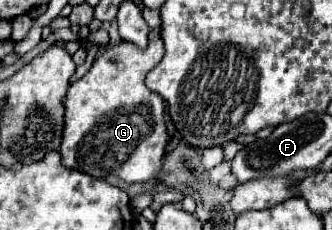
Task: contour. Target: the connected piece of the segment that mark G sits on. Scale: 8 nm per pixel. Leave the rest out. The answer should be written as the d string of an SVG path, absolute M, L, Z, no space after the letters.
M155 28L149 32L147 50L139 50L129 42L109 48L95 60L81 80L69 86L61 142L61 158L65 166L95 178L115 174L127 182L145 182L159 174L169 142L165 102L157 92L145 86L145 76L161 58L163 40Z

